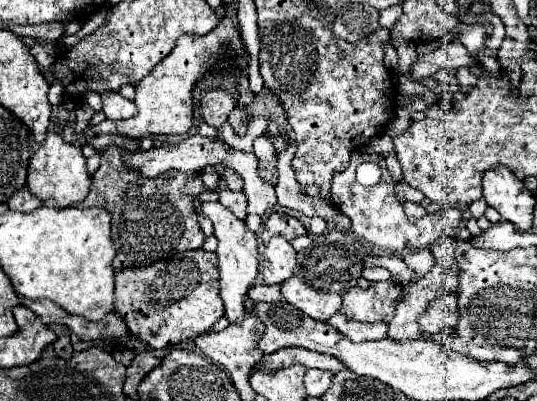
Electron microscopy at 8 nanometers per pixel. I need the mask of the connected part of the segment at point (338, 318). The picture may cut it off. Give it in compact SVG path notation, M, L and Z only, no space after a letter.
M335 314L327 320L331 322L333 328L337 328L343 336L347 336L351 342L359 344L365 340L383 340L387 338L387 324L385 322L375 322L375 324L361 324L357 320L347 320L343 314Z

